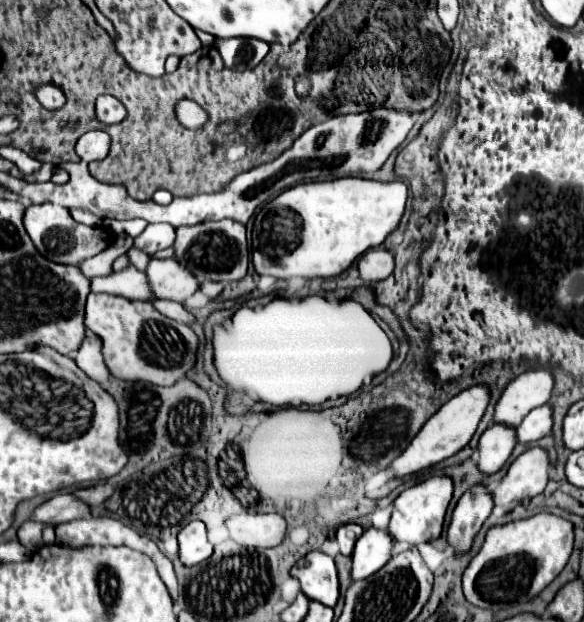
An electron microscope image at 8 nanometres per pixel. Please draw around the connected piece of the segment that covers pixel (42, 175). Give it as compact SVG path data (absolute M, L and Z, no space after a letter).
M42 163L42 167L40 167L38 171L34 171L32 175L24 175L24 179L30 181L30 183L36 183L36 181L50 181L52 169L54 169L52 163Z

